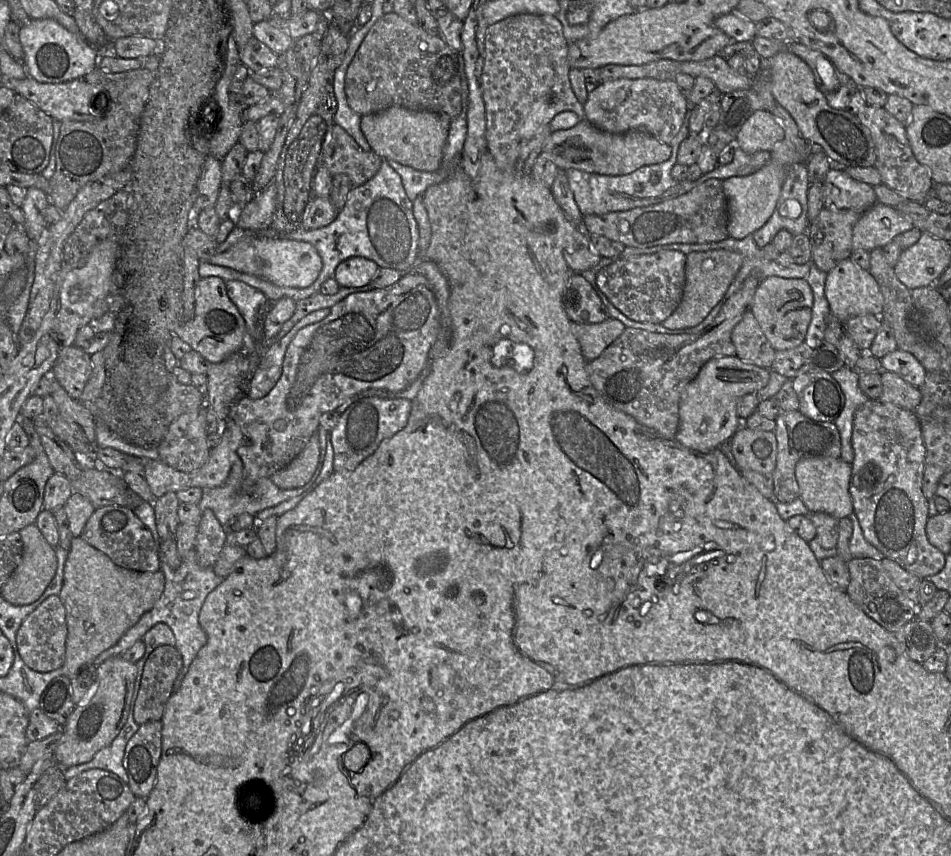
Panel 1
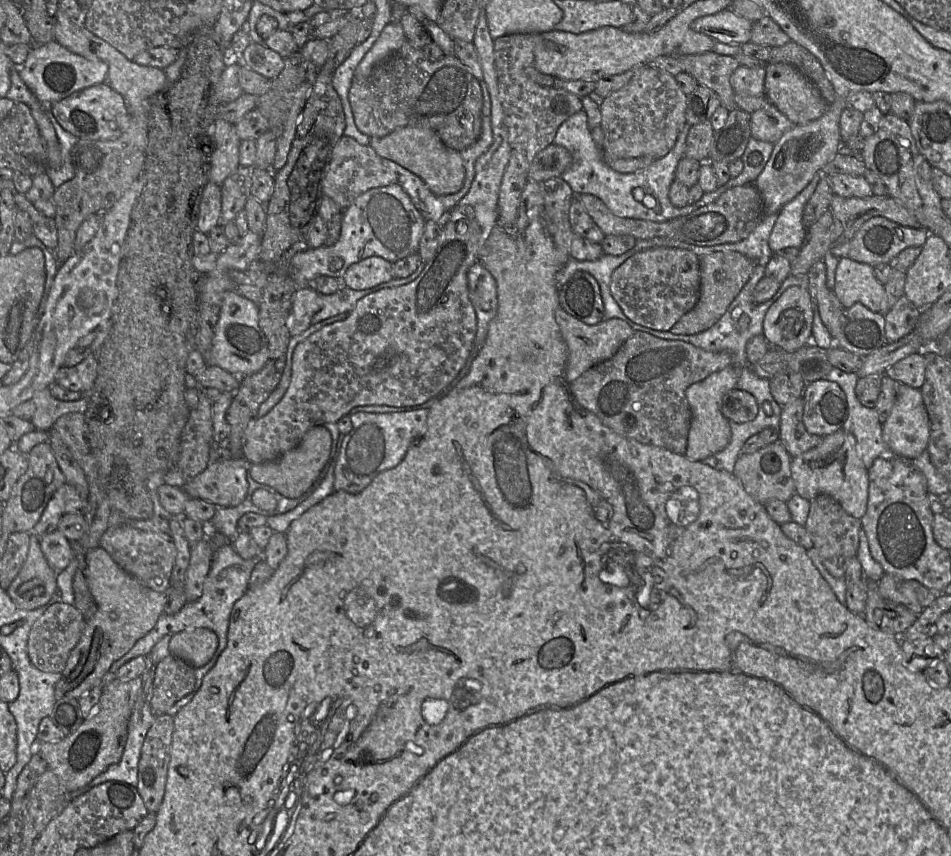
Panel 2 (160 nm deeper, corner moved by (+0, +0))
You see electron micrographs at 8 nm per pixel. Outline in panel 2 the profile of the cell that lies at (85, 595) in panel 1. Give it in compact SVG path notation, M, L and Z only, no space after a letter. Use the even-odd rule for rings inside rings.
M96 547L85 552L85 577L89 590L97 604L96 613L86 621L81 637L70 652L62 677L55 687L55 697L79 699L84 693L96 686L103 686L111 677L109 669L113 662L123 657L134 644L145 636L164 612L166 596L144 586L137 578L123 570L103 548Z

